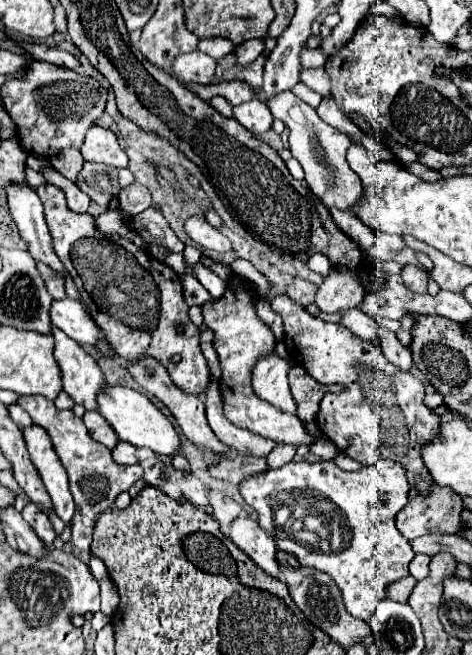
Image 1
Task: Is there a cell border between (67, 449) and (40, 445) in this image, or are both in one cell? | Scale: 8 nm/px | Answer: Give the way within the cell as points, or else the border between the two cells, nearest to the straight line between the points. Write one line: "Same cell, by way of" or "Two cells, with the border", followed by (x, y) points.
Two cells, with the border (33, 424), (40, 425), (40, 427), (44, 427), (48, 431), (56, 453), (60, 456), (60, 461), (62, 461), (66, 468), (70, 491), (75, 503)

